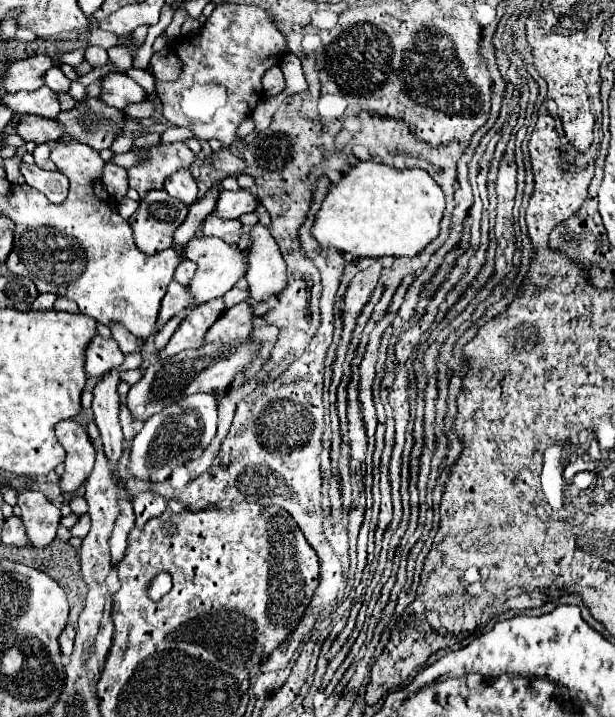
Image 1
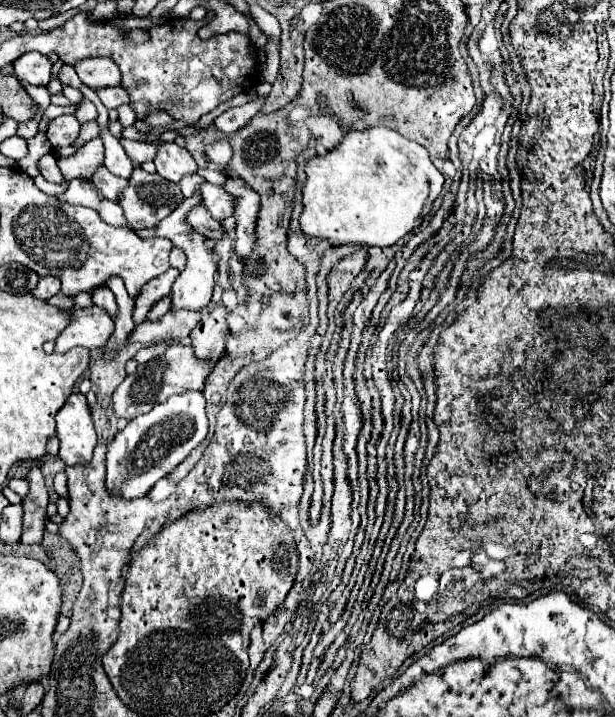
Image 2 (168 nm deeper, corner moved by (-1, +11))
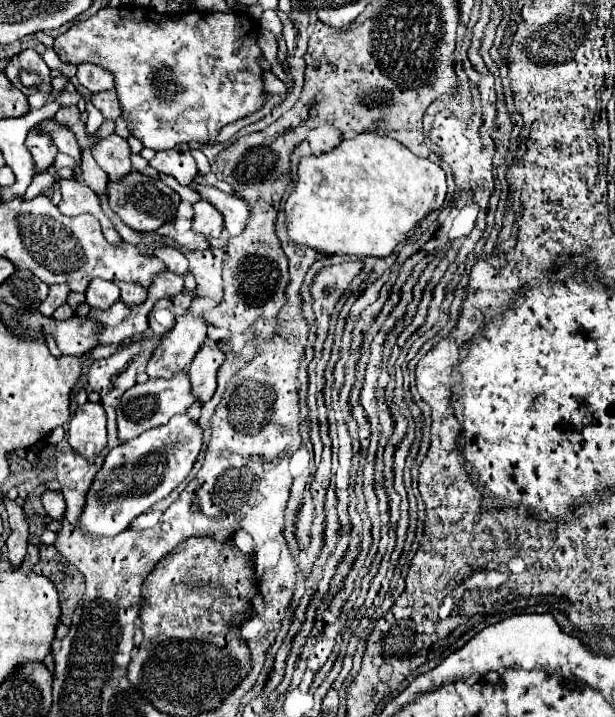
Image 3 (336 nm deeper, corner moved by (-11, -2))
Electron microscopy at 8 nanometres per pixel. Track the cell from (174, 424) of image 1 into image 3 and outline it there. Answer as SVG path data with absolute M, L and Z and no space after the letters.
M175 415L167 425L117 445L105 455L103 467L97 471L79 517L79 529L87 535L113 537L129 527L129 523L167 497L191 471L203 445L203 431L187 415Z

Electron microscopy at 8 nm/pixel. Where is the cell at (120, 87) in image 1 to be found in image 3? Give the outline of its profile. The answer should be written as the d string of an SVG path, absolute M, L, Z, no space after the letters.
M81 63L81 65L77 65L77 75L75 77L91 93L99 93L99 91L107 91L107 89L115 87L113 85L113 75L99 65Z

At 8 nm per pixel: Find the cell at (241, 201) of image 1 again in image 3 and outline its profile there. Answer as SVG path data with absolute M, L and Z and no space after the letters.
M207 201L193 203L193 209L195 215L191 219L191 229L205 237L219 237L223 231L223 217L219 215L219 211Z

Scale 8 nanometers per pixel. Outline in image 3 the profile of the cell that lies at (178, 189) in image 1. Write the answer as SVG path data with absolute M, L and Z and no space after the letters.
M177 143L171 149L157 151L155 157L149 161L149 165L161 173L175 177L181 185L191 183L197 175L197 165L195 159L191 157L187 143Z

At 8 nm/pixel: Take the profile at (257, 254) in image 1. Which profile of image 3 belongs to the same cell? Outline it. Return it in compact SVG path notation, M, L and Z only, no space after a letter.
M191 183L189 185L191 189L195 189L201 199L209 201L221 215L223 215L223 221L225 221L225 229L229 231L229 235L239 235L245 225L247 225L247 219L249 219L249 209L247 209L247 203L231 193L223 193L215 187L207 187L207 185L199 185L199 183Z

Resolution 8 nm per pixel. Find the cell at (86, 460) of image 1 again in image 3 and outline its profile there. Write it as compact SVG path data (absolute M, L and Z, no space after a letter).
M87 401L85 405L79 405L75 415L69 421L67 439L69 439L69 445L79 455L83 455L89 463L93 463L95 457L101 453L101 449L107 445L103 405L91 403L91 401Z

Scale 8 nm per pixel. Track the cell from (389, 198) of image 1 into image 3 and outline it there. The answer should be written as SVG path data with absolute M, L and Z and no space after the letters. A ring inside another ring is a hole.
M363 131L351 139L343 139L335 149L323 155L309 155L299 161L295 187L285 201L285 223L291 241L311 247L323 255L355 255L355 257L387 257L395 245L407 241L409 231L431 211L443 205L447 195L445 171L429 161L413 155L403 143L391 137ZM383 217L383 227L367 227L363 219Z

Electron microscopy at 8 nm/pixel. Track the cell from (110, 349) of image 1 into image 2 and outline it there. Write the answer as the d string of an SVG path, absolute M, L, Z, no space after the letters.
M97 306L85 310L73 308L73 320L57 338L55 352L65 354L75 346L97 350L107 344L111 334L113 334L113 320L105 310Z

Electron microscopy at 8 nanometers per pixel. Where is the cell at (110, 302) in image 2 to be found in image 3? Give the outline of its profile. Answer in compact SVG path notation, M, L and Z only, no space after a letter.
M91 279L89 287L85 291L85 301L95 309L107 309L117 299L119 299L119 287L113 281Z

